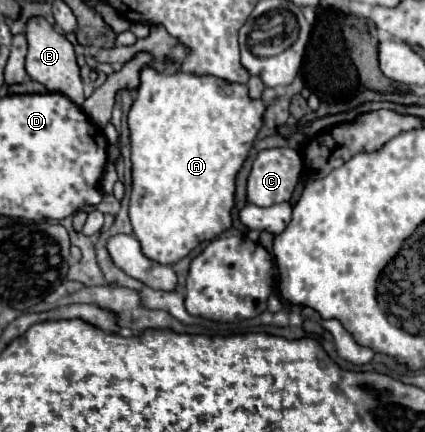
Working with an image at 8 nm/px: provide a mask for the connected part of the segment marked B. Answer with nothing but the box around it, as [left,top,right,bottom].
[26,17,84,105]

